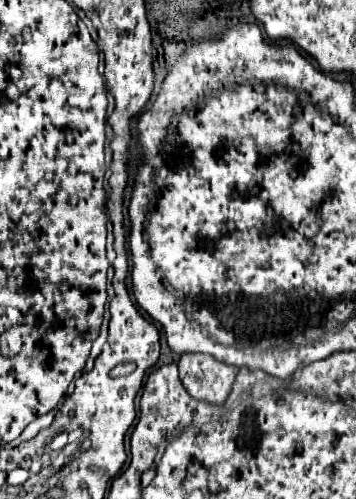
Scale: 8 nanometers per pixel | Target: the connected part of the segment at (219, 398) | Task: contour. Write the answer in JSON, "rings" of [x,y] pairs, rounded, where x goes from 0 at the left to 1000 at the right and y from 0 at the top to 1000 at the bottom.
{"rings":[[[517,709],[500,725],[500,737],[506,737],[506,762],[517,770],[517,778],[528,782],[528,790],[551,802],[573,802],[596,814],[624,814],[657,774],[657,762],[663,762],[663,749],[669,749],[669,737],[663,733],[646,733],[646,729],[629,729],[629,725],[612,725],[607,717],[584,713],[584,709]]]}

